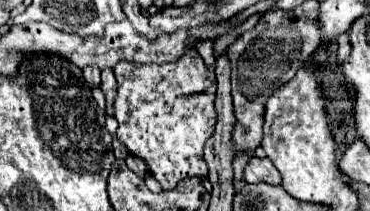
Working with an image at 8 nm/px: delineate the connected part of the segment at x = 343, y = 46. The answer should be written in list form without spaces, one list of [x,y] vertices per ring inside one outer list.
[[[342,33],[338,37],[338,51],[336,51],[338,63],[342,63],[348,55],[350,55],[350,37],[348,37],[348,33]]]

